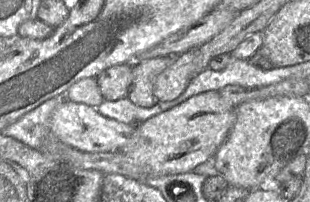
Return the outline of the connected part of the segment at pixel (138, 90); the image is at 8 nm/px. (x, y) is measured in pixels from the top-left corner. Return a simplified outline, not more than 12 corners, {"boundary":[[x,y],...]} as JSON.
{"boundary":[[176,56],[145,60],[132,66],[127,98],[150,108],[157,76]]}

